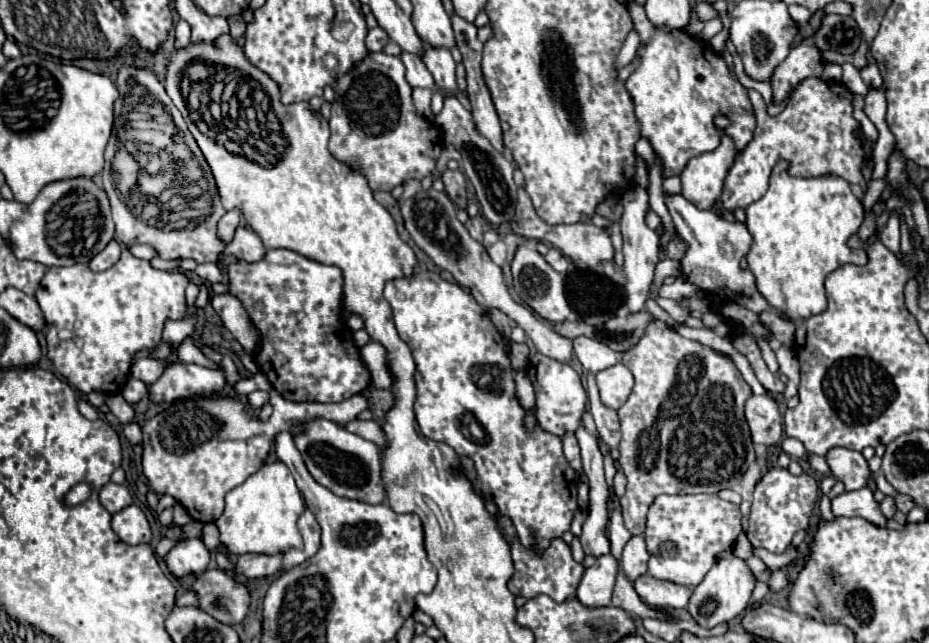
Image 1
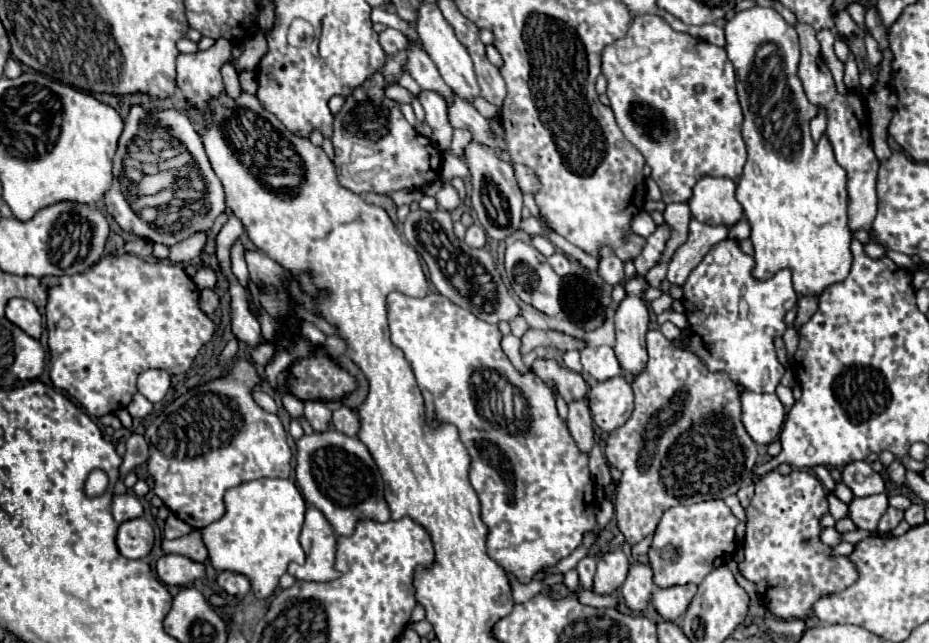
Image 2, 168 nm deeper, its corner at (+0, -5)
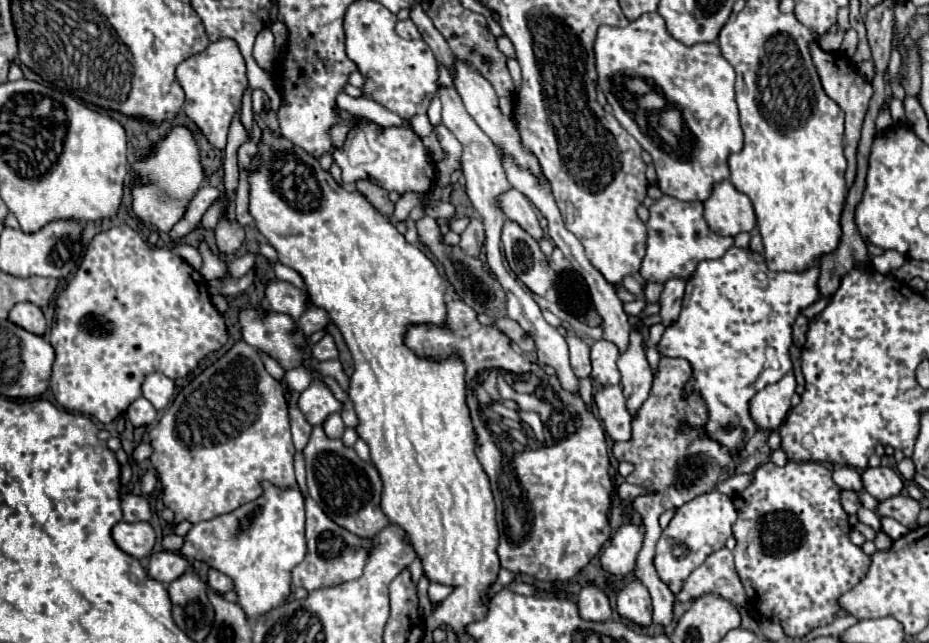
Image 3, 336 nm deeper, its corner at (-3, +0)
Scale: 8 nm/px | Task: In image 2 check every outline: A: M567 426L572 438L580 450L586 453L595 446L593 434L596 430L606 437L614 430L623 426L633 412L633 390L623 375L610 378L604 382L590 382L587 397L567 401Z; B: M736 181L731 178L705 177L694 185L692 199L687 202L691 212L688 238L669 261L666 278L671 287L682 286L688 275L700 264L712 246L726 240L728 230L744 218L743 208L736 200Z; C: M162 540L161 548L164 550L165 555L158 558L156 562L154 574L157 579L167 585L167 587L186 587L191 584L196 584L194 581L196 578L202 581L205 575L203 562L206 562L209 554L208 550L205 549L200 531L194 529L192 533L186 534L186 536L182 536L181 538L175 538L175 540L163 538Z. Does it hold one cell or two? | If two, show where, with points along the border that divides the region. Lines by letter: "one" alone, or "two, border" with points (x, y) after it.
A: two, border (586, 398), (591, 420), (596, 429)
B: two, border (691, 218), (694, 217), (707, 225), (724, 224), (728, 229)
C: two, border (165, 554), (177, 553), (202, 563)

